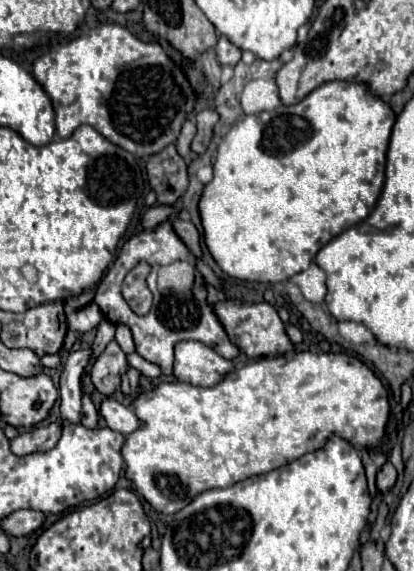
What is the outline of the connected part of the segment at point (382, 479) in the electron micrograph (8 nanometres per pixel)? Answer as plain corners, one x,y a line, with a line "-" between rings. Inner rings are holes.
386,461
384,467
376,475
376,485
385,494
394,487
394,483
396,483
396,469
394,469
394,465
390,461

